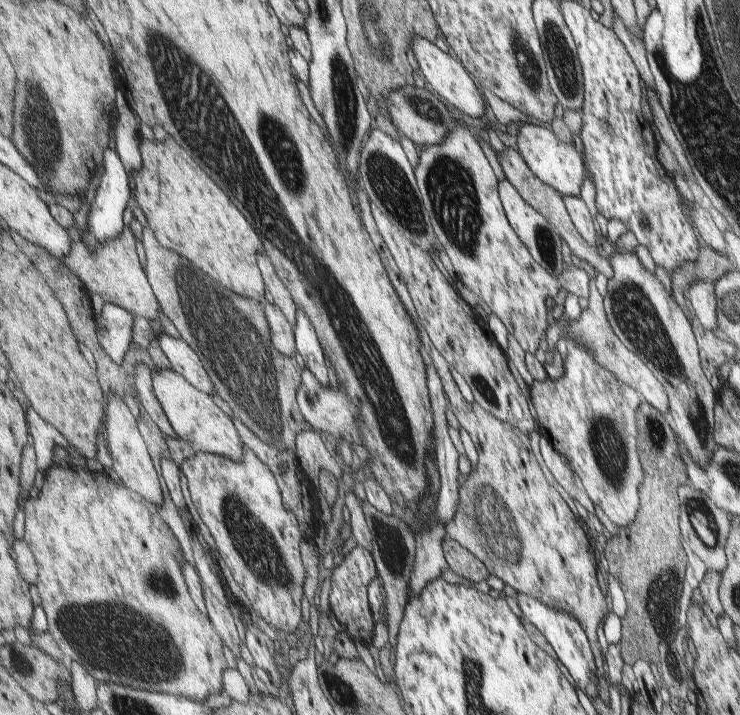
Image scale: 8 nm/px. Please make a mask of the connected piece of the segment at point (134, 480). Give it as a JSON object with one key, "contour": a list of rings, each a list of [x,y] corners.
{"contour":[[[115,394],[111,396],[109,406],[107,406],[104,437],[114,463],[112,474],[131,490],[150,500],[153,504],[163,504],[163,488],[161,488],[161,482],[159,482],[159,474],[153,466],[147,444],[145,444],[145,440],[143,440],[143,436],[137,428],[137,419],[131,414],[123,396],[115,396]]]}

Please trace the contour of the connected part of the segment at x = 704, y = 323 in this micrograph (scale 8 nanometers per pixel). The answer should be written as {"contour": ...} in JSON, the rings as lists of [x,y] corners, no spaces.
{"contour":[[[710,280],[695,281],[687,290],[688,301],[695,318],[705,330],[716,328],[714,282]]]}

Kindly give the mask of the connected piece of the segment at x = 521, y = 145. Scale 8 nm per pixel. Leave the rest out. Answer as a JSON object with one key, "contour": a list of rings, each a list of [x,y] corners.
{"contour":[[[520,123],[515,136],[517,152],[531,173],[547,187],[551,186],[559,195],[579,197],[581,183],[585,178],[584,164],[573,145],[559,141],[552,132],[537,124]]]}

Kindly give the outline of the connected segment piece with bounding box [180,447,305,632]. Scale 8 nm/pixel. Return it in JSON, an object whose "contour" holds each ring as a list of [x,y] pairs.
{"contour":[[[245,448],[243,460],[231,460],[215,453],[194,452],[182,461],[180,468],[188,482],[190,500],[216,542],[216,550],[230,569],[232,577],[246,594],[254,610],[273,630],[294,632],[303,614],[305,566],[301,562],[301,526],[294,512],[287,512],[282,486],[273,470],[251,448]]]}

